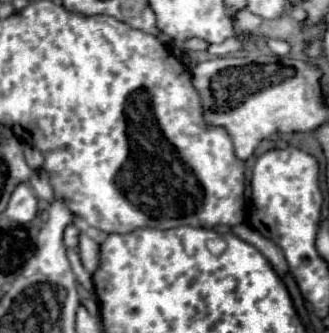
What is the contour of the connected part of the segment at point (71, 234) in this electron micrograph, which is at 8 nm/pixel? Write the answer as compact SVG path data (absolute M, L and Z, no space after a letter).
M70 224L68 230L64 230L64 244L66 244L66 248L76 248L78 246L78 238L80 238L80 230L74 224Z

